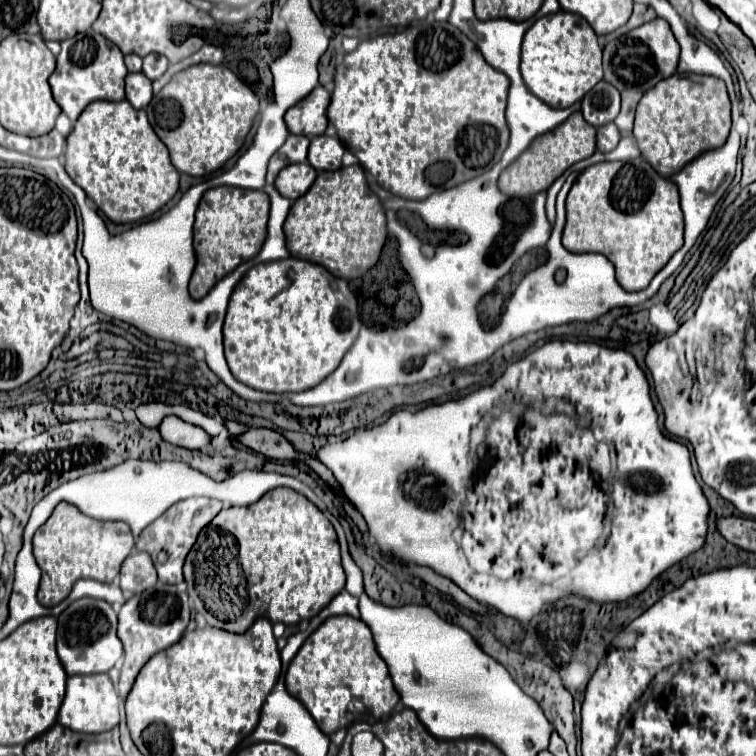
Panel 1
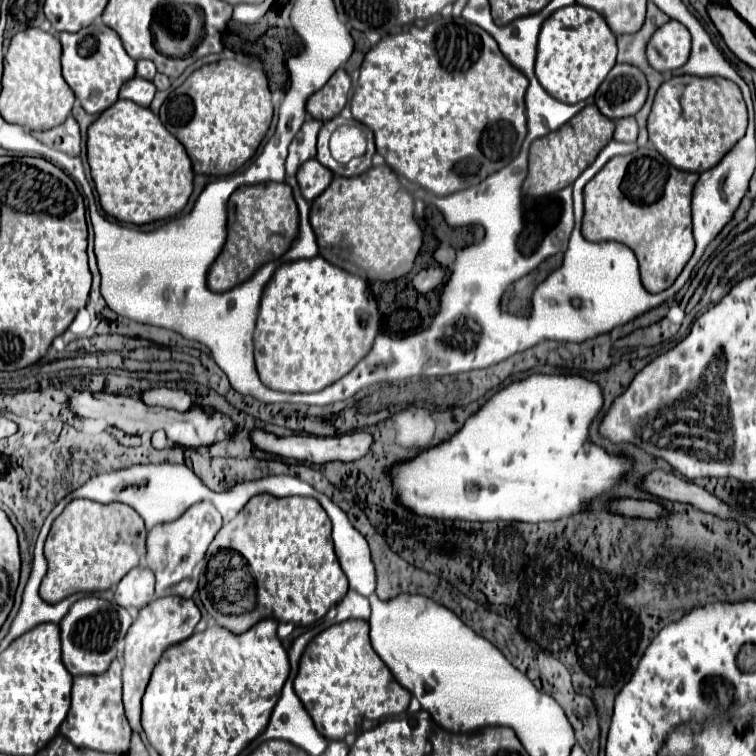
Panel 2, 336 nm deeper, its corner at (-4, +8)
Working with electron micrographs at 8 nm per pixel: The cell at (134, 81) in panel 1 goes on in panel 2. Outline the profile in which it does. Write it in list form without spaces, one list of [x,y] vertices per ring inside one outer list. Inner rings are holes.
[[[134,76],[120,88],[120,98],[132,100],[140,106],[150,106],[152,98],[156,94],[156,88],[150,80],[140,80],[140,76]]]

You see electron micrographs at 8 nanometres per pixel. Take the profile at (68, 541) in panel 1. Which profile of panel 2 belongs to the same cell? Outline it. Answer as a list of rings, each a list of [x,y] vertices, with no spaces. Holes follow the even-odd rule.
[[[72,500],[54,520],[44,546],[48,574],[42,580],[40,598],[48,604],[56,604],[76,592],[114,588],[146,554],[146,534],[144,520],[128,504]]]

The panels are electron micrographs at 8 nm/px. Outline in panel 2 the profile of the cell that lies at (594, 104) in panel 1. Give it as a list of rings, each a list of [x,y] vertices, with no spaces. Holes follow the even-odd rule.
[[[616,64],[594,98],[598,110],[610,120],[634,116],[648,98],[646,76],[638,66]]]

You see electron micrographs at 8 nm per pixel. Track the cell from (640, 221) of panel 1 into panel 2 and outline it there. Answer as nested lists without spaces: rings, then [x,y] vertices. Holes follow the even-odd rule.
[[[652,146],[612,158],[584,186],[584,238],[626,244],[638,258],[644,288],[652,294],[670,288],[694,252],[690,198],[696,180],[696,172],[674,168]]]

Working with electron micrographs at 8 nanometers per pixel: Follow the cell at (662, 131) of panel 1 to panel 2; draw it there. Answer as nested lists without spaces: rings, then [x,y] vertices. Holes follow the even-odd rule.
[[[674,76],[666,80],[654,98],[648,116],[652,146],[676,168],[686,172],[710,170],[746,134],[748,114],[740,88],[726,78]]]

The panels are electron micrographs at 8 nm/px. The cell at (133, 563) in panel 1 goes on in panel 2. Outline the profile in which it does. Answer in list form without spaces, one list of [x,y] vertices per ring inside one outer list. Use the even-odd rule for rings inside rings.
[[[134,568],[116,586],[114,600],[122,608],[144,608],[154,600],[154,576],[148,568]]]

